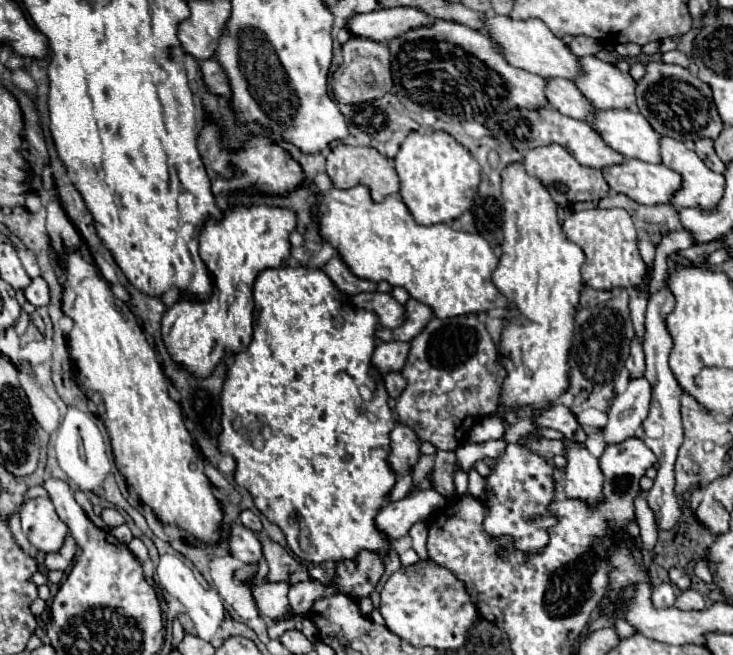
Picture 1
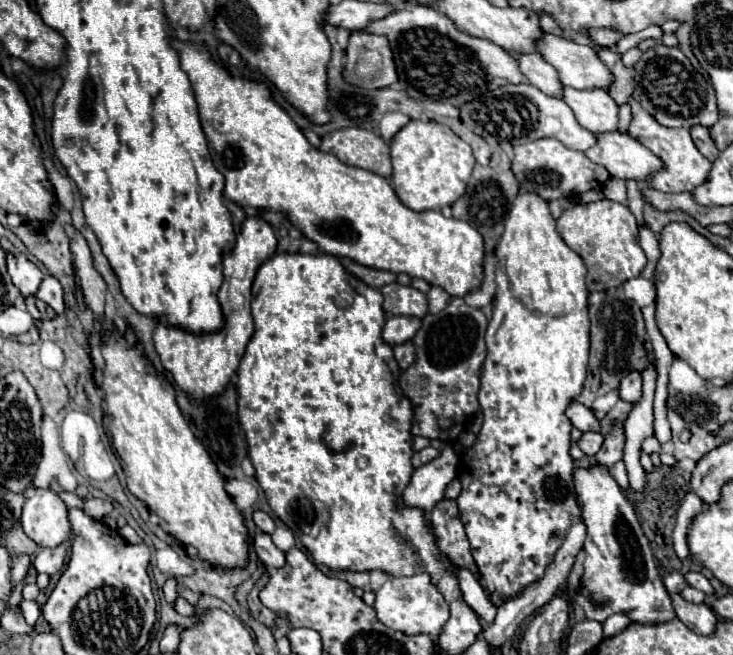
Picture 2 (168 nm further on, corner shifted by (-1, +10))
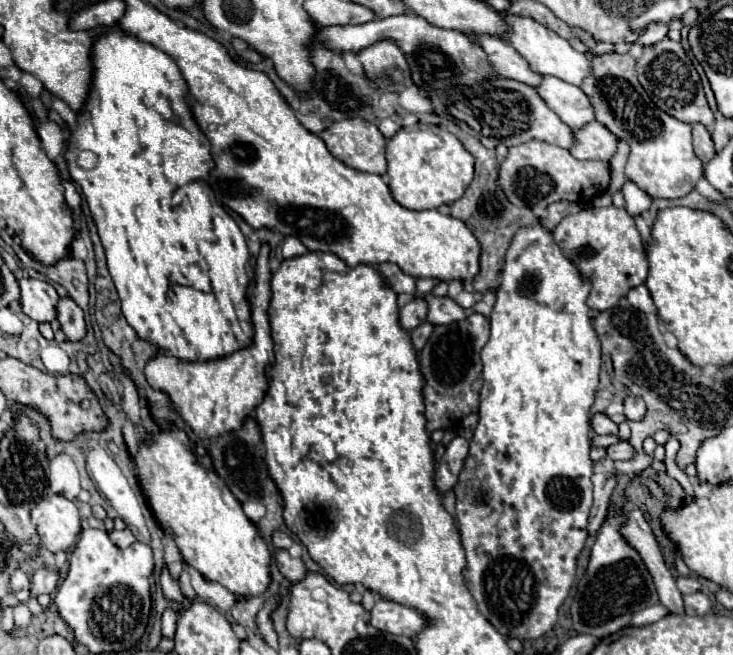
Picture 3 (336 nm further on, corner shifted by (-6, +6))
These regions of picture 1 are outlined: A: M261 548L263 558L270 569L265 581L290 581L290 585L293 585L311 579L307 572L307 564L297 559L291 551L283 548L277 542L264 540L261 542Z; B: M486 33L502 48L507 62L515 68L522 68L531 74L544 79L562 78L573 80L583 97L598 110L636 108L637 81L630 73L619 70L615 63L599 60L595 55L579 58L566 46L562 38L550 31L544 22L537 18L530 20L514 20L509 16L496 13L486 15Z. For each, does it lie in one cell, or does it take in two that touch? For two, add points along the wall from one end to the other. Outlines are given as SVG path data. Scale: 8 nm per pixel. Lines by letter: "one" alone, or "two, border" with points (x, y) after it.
A: one
B: two, border (579, 58), (578, 63), (581, 66), (582, 72), (573, 80)

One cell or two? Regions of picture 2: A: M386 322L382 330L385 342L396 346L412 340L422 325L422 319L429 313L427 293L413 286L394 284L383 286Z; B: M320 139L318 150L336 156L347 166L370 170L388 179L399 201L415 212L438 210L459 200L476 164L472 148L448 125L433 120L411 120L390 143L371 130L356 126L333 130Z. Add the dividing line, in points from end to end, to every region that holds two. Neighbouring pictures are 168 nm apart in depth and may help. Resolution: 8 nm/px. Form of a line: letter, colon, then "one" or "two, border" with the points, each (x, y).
A: two, border (386, 317), (390, 315), (412, 315), (421, 319)
B: two, border (390, 143), (389, 154), (392, 166), (390, 179)

